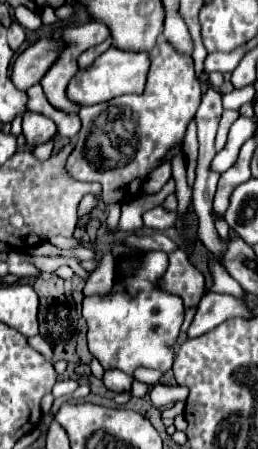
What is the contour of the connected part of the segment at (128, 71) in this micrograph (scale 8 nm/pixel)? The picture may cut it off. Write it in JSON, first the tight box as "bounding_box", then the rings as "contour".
{"bounding_box":[67,46,151,106],"contour":[[[111,46],[103,56],[99,56],[99,60],[95,60],[91,68],[79,70],[79,76],[75,76],[75,80],[71,80],[67,88],[67,96],[71,96],[71,100],[75,100],[77,104],[89,106],[89,104],[107,102],[121,94],[143,94],[149,66],[151,60],[147,52],[125,52],[117,46]]]}

